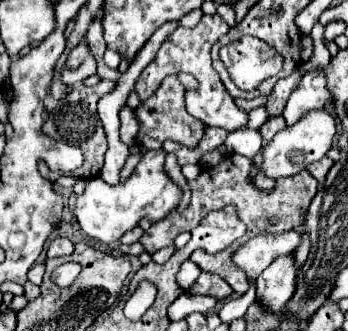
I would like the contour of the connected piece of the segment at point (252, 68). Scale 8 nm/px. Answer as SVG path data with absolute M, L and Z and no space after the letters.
M242 36L220 48L220 58L240 90L256 90L266 78L283 68L283 57L278 50L252 36Z

